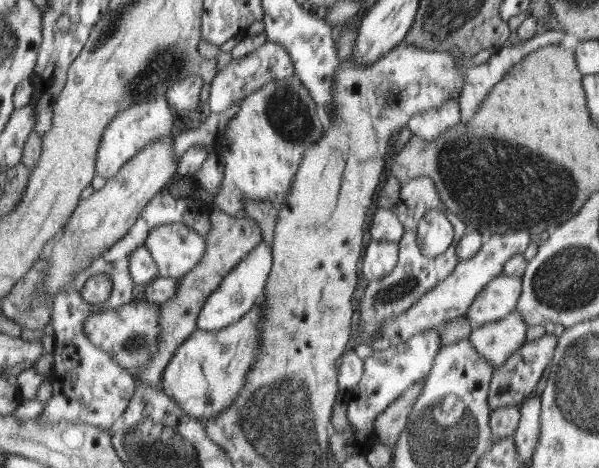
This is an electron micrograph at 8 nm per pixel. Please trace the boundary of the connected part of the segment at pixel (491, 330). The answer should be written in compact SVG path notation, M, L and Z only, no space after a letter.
M515 309L504 319L473 329L468 339L481 356L498 368L526 343L527 329L524 316Z

